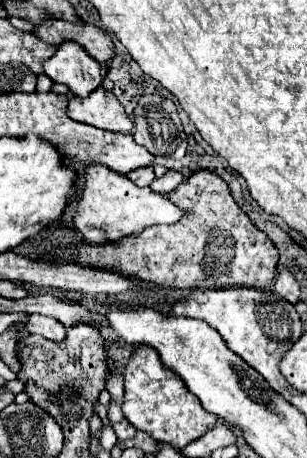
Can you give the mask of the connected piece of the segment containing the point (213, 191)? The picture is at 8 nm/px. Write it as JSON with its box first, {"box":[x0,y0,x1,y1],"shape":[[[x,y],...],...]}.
{"box":[74,170,278,290],"shape":[[[198,170],[170,192],[168,198],[182,210],[188,210],[190,216],[172,226],[148,228],[122,242],[78,246],[74,262],[136,276],[170,290],[214,290],[230,286],[256,288],[256,276],[266,276],[266,258],[278,258],[278,250],[272,240],[250,222],[246,212],[240,210],[230,196],[226,182],[214,172]]]}

